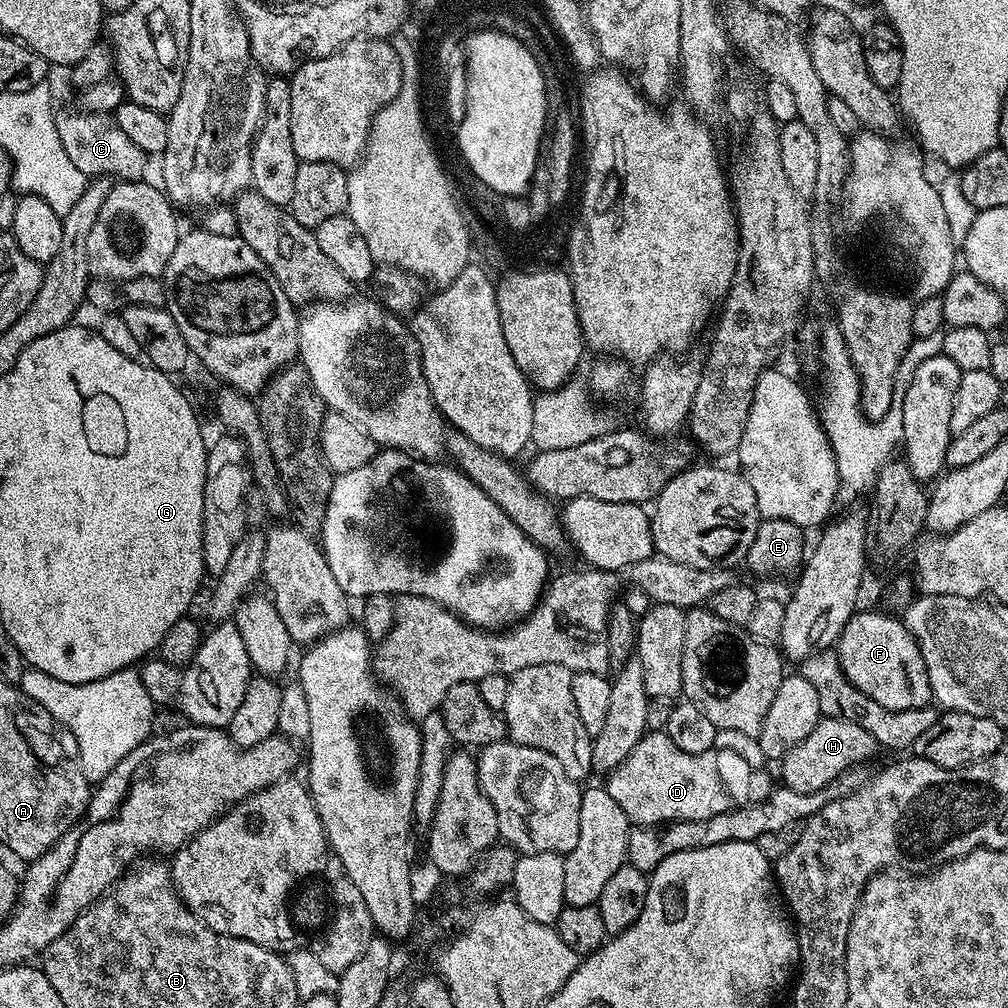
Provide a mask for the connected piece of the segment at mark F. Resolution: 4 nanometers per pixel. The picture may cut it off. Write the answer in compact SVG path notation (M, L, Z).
M858 610L846 622L838 641L840 665L848 681L866 698L874 698L886 710L927 708L934 697L926 662L918 642L910 634L903 619L883 616L880 612Z

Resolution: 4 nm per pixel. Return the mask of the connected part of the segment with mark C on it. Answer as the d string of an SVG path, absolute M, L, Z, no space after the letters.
M73 110L73 112L64 112L62 114L60 112L55 119L58 138L62 140L63 149L66 150L67 156L78 166L78 169L82 170L82 174L87 178L106 176L115 178L120 182L136 182L143 177L140 175L143 174L144 167L150 163L149 157L142 150L138 150L138 146L134 146L134 142L130 142L128 135L118 127L118 122L111 115L103 116L93 112Z

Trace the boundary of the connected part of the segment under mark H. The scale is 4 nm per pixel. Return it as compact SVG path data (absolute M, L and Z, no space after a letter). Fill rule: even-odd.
M824 716L810 730L810 734L790 754L786 754L779 761L780 776L783 787L790 790L798 790L798 794L814 794L818 790L835 784L846 772L851 772L857 766L864 766L872 755L878 752L878 745L874 734L862 730L855 722L846 722L842 718L830 718Z

